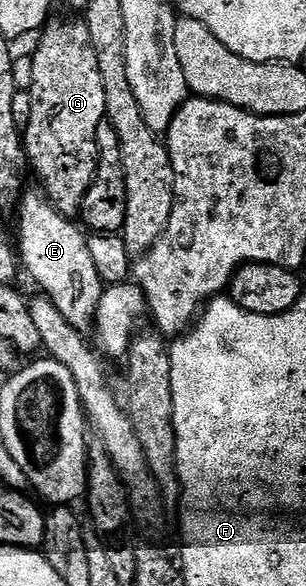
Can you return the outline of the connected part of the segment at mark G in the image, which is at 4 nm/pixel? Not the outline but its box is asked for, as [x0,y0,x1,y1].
[24,21,106,216]

